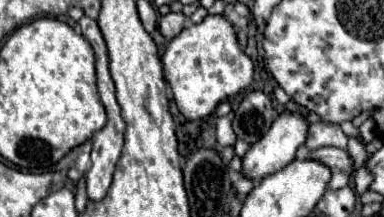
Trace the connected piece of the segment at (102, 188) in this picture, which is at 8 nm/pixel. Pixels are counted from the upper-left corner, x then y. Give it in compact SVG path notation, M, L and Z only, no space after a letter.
M82 17L80 21L80 29L82 29L82 35L88 39L88 43L92 45L94 53L96 53L96 75L98 75L98 93L100 93L100 101L102 105L106 107L106 115L108 115L108 121L106 125L94 133L92 137L92 167L90 171L86 173L86 187L88 187L88 197L94 199L94 201L100 201L110 183L112 183L112 173L114 173L114 167L116 167L116 161L120 159L120 153L122 153L122 147L124 147L124 131L126 131L126 123L120 115L120 105L116 101L116 89L114 89L114 81L110 77L110 69L108 69L108 49L106 49L106 43L104 43L104 37L100 33L100 27L94 19L90 17Z

